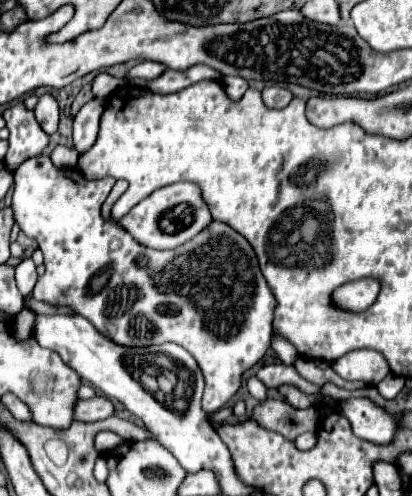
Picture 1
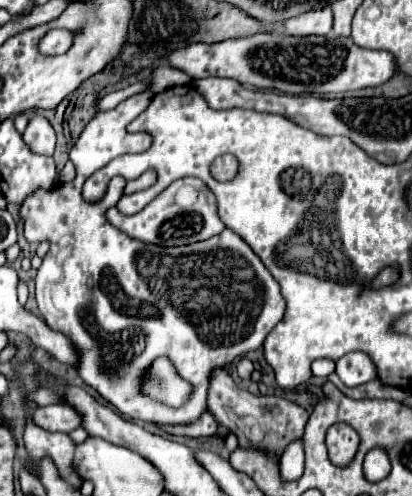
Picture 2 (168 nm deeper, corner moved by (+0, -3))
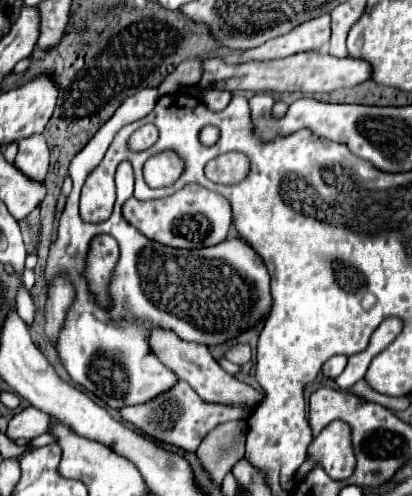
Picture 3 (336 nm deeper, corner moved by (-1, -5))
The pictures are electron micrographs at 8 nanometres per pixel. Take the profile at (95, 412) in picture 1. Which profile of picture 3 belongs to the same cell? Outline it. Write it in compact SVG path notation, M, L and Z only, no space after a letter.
M27 406L9 420L5 434L9 440L19 440L19 438L31 440L39 434L45 434L47 428L49 428L49 416L33 406Z

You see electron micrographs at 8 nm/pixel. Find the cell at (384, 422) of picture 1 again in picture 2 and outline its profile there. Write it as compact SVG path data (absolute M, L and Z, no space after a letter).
M372 448L364 458L364 472L370 478L384 478L390 472L388 452L382 452L382 448Z

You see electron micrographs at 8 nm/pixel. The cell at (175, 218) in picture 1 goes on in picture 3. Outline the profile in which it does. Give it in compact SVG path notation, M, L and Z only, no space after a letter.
M187 184L173 196L159 200L129 198L123 204L123 216L149 240L173 248L205 248L223 242L231 226L231 204L217 192L197 184Z

